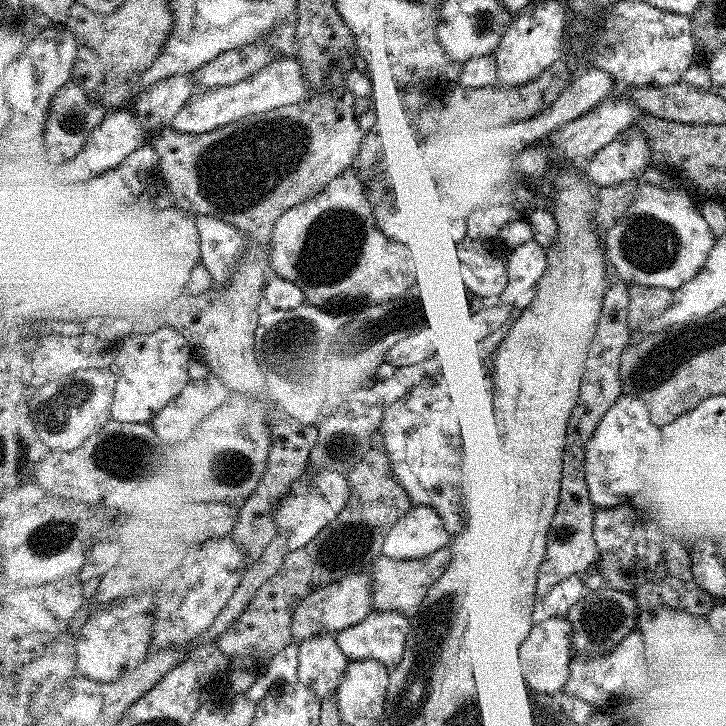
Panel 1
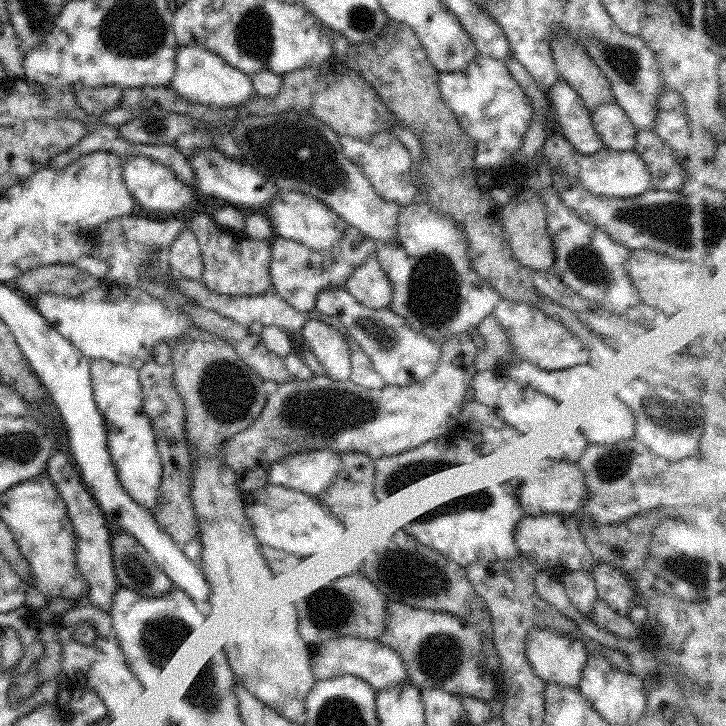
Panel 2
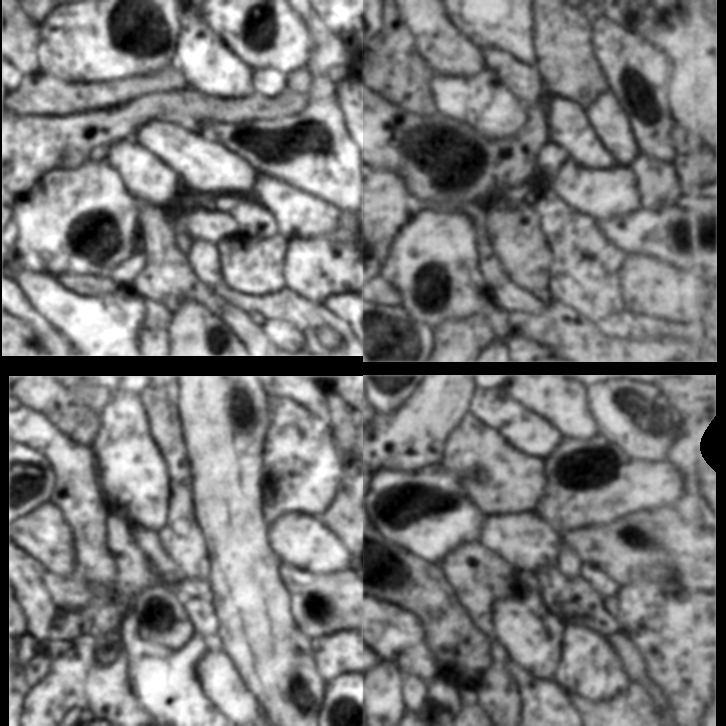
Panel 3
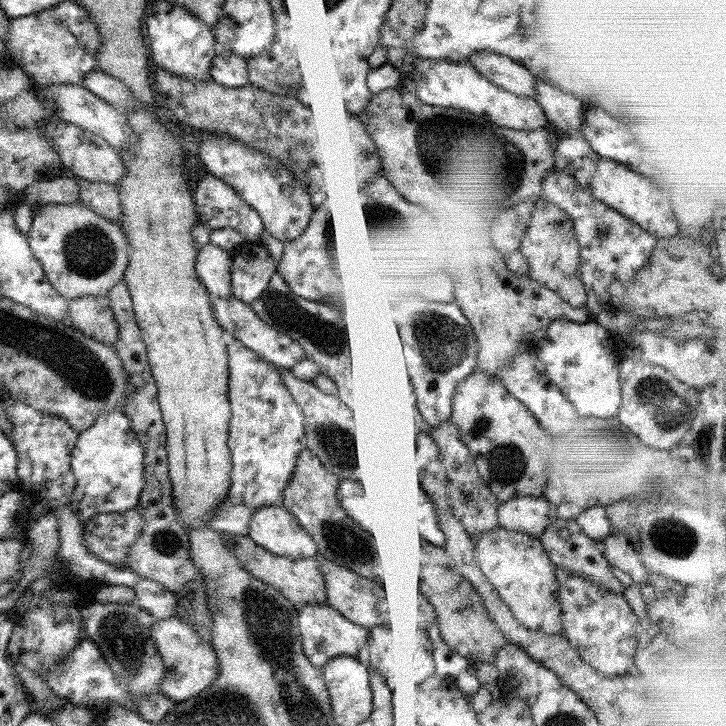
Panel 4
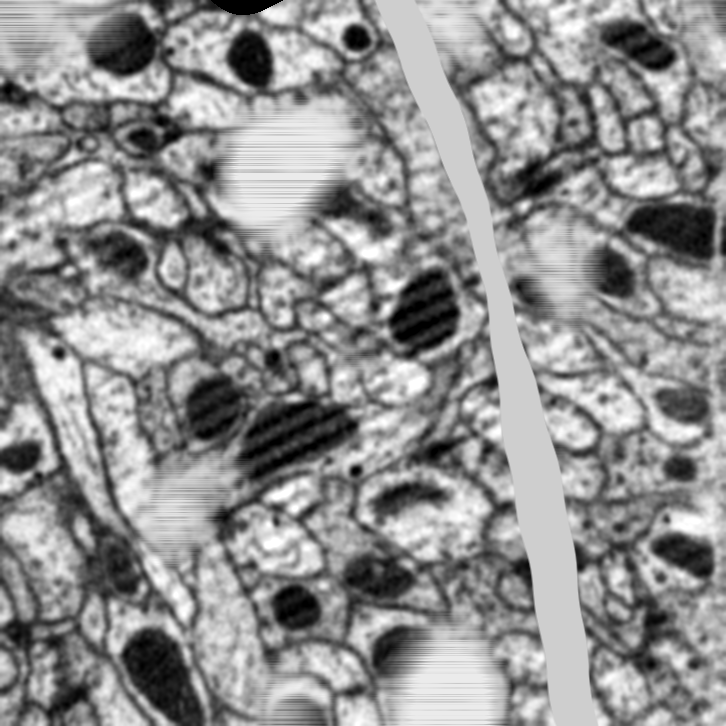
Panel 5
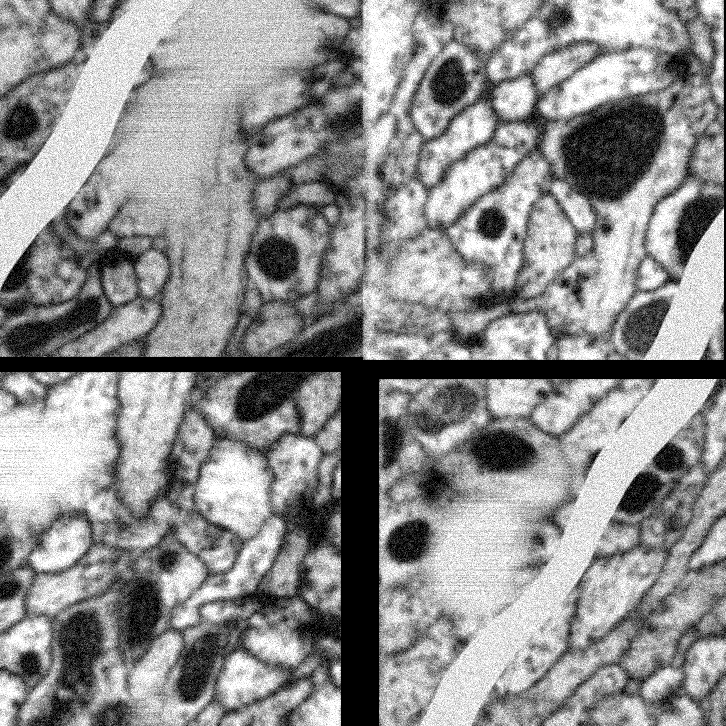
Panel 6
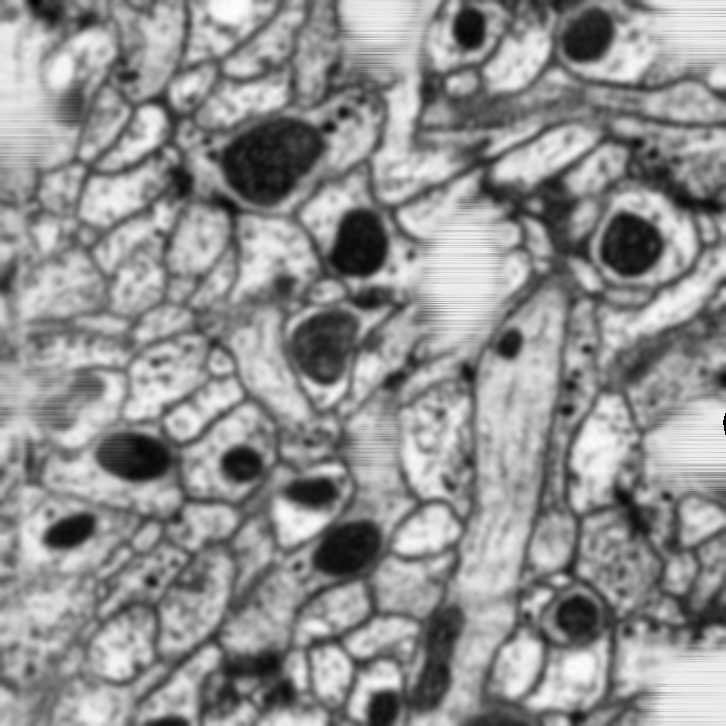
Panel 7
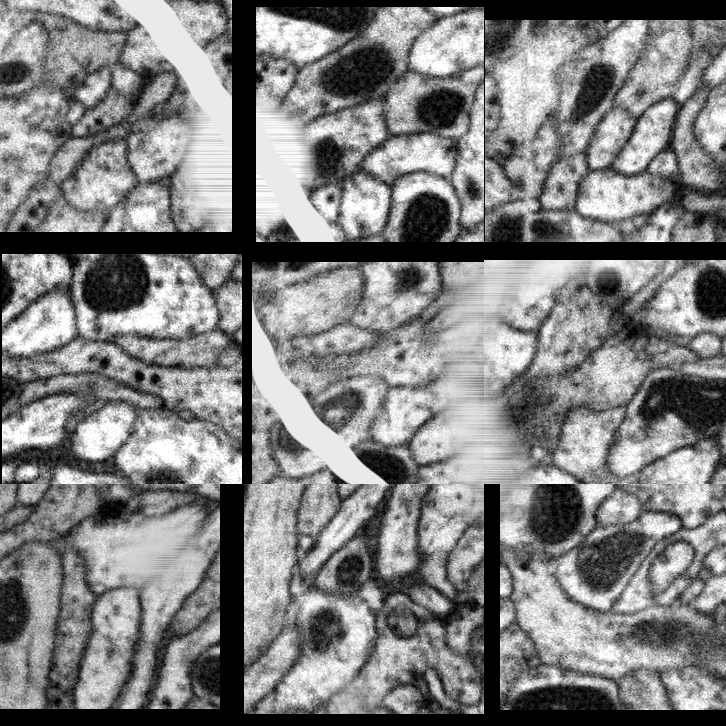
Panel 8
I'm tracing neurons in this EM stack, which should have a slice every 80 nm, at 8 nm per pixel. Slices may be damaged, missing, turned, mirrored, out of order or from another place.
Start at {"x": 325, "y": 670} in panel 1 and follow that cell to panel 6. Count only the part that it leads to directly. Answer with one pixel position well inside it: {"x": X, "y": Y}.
{"x": 710, "y": 658}

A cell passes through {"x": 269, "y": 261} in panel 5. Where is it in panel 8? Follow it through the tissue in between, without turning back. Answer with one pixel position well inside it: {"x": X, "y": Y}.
{"x": 694, "y": 492}

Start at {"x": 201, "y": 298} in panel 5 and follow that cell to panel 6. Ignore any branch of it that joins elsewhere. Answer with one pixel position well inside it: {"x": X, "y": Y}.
{"x": 118, "y": 270}

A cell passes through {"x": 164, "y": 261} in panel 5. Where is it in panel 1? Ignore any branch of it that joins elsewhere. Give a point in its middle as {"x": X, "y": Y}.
{"x": 528, "y": 264}

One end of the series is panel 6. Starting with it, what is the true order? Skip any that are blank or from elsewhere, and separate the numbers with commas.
6, 4, 1, 7, 3, 8, 2, 5

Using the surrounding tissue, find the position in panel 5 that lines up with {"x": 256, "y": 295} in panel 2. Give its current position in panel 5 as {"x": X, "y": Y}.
{"x": 240, "y": 309}

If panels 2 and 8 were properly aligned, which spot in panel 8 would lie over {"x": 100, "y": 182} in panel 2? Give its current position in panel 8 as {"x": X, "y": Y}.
{"x": 149, "y": 435}

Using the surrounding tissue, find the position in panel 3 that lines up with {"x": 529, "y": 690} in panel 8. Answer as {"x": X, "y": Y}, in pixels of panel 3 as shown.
{"x": 456, "y": 484}

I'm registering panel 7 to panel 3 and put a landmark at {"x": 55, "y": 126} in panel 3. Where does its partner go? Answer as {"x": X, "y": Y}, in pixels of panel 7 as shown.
{"x": 672, "y": 133}

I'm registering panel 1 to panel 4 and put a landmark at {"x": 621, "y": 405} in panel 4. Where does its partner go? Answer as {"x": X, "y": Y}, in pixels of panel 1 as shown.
{"x": 110, "y": 409}

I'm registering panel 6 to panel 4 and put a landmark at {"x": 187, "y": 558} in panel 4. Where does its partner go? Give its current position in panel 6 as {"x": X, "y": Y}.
{"x": 148, "y": 572}

